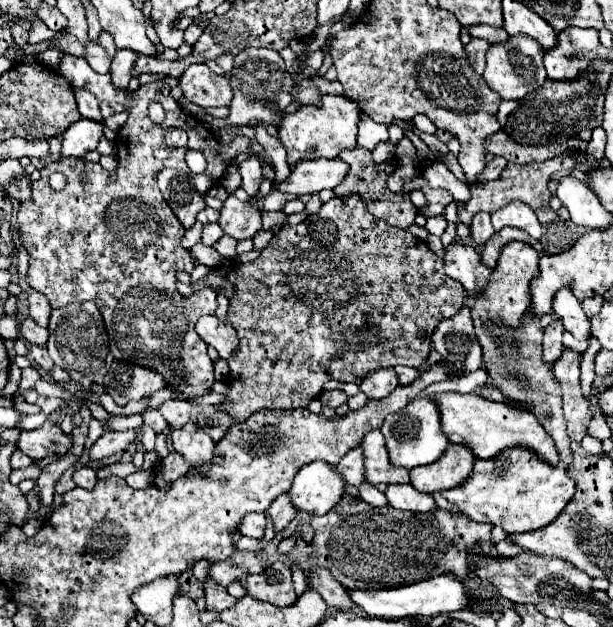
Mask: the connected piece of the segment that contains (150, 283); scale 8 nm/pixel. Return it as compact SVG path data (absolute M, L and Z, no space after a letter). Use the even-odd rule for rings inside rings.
M62 56L58 64L58 72L72 82L74 88L86 88L96 94L99 101L118 102L126 106L128 120L118 130L116 136L116 180L110 182L108 170L104 170L100 164L84 164L80 158L60 158L54 164L48 164L42 170L42 178L32 184L32 202L22 202L18 210L18 224L20 224L20 242L30 254L30 268L26 282L34 288L46 294L52 308L62 308L72 302L96 302L96 306L102 312L104 326L110 336L110 350L116 360L126 360L144 368L150 368L164 376L168 382L166 388L174 392L174 398L180 400L192 400L196 396L204 396L212 390L214 384L214 362L206 354L204 340L196 334L194 326L202 316L214 314L216 310L216 292L212 288L204 288L196 292L196 298L186 298L176 292L176 270L192 272L194 264L190 258L190 252L180 246L180 240L184 236L184 226L176 220L176 216L166 200L162 198L162 192L156 184L156 174L164 168L170 168L170 162L176 162L178 170L186 170L184 164L184 152L188 148L198 148L204 152L208 166L202 174L194 174L194 186L196 192L206 192L216 184L222 174L226 172L228 164L236 158L238 152L248 150L248 138L238 136L232 144L218 142L212 132L202 128L202 122L190 114L186 114L178 100L170 96L170 86L162 82L150 82L142 84L132 96L126 92L120 92L113 88L110 72L108 74L96 74L84 58L78 56ZM160 102L166 112L164 124L154 124L148 116L148 104ZM168 126L180 126L188 132L188 146L186 148L170 148L164 142L164 132ZM52 172L62 172L66 176L66 186L58 192L52 190L48 184L48 176Z

